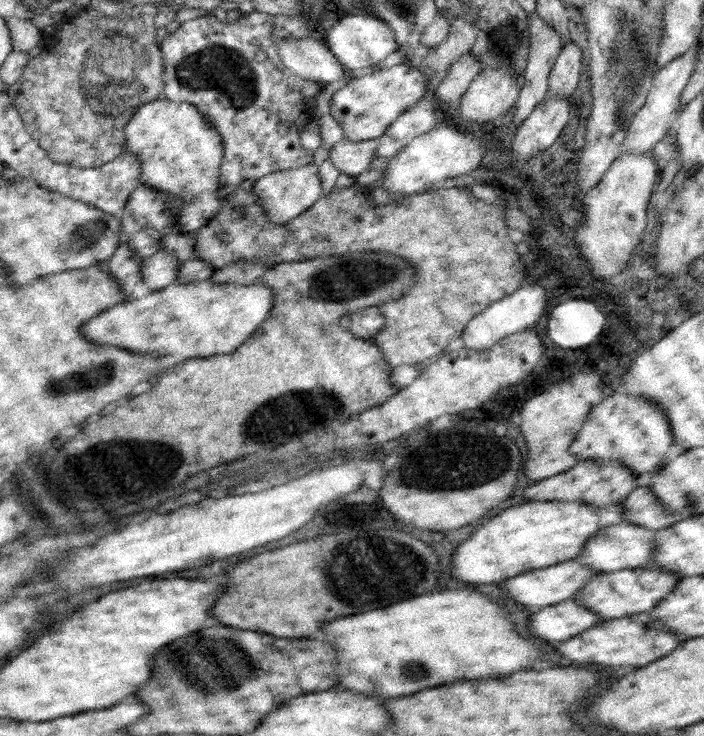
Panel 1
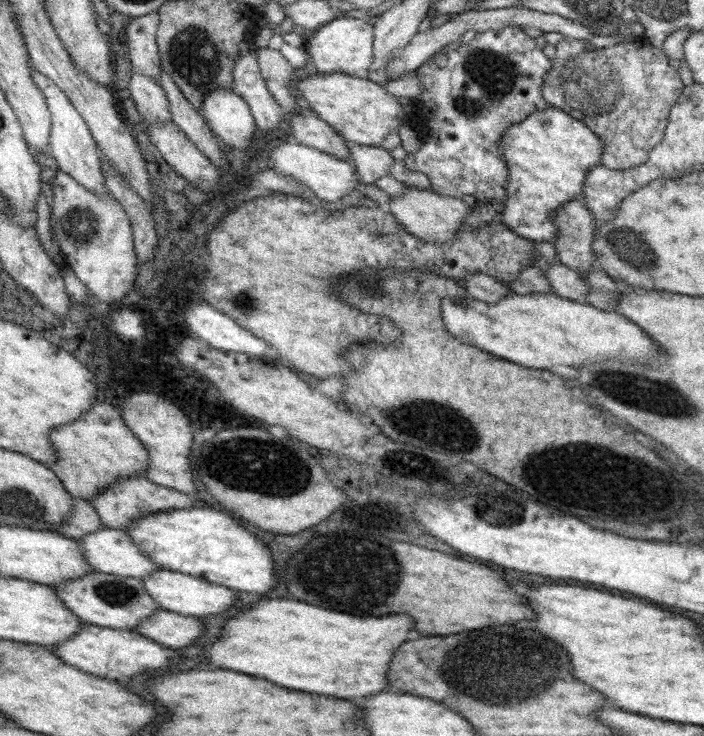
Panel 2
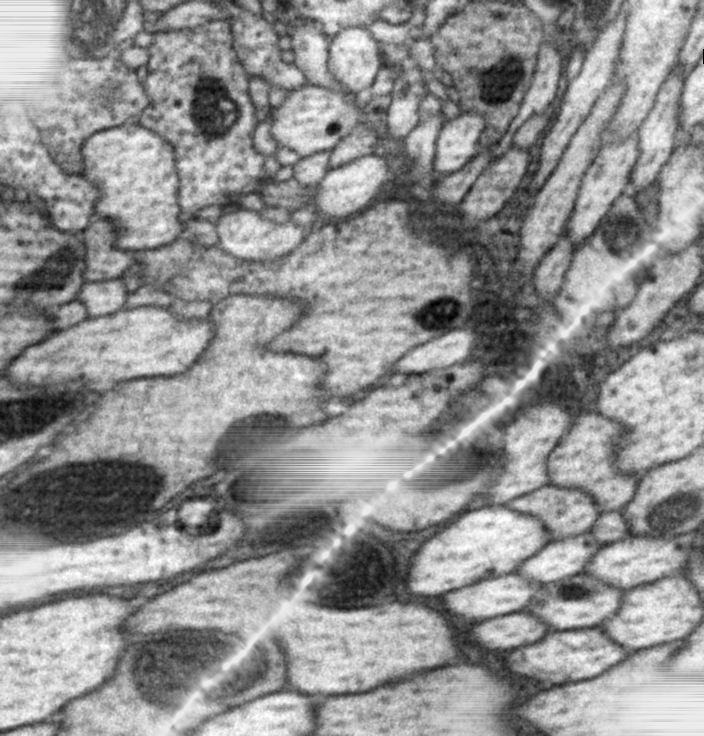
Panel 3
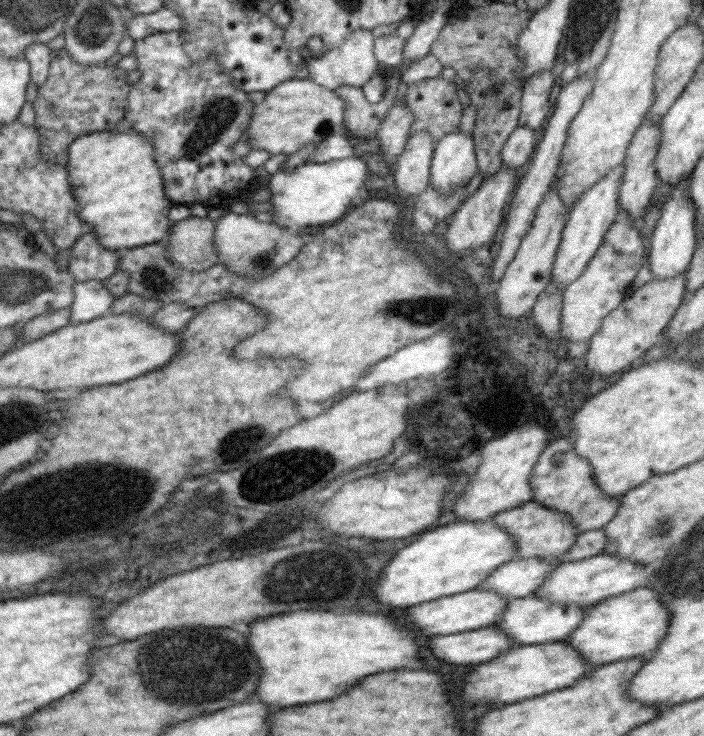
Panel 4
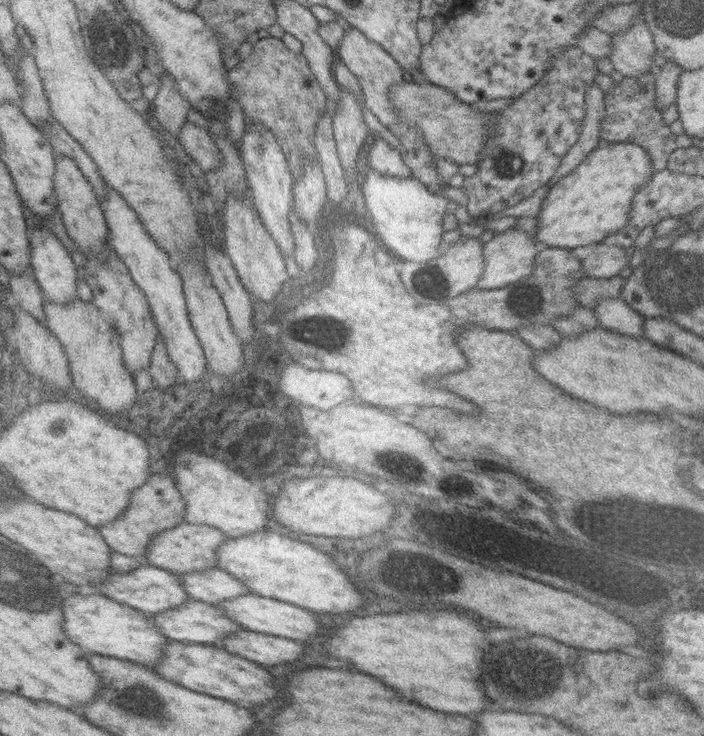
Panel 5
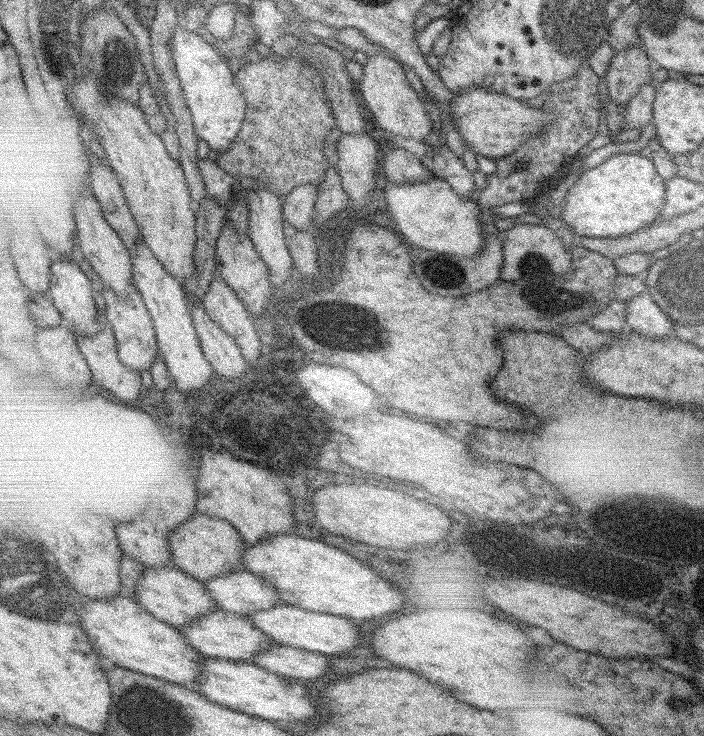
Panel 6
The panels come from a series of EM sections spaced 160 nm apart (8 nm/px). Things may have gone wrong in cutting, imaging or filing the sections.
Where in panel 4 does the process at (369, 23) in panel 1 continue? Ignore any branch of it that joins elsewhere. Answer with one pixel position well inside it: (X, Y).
(352, 65)

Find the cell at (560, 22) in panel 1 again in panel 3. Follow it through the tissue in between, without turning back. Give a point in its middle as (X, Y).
(541, 91)

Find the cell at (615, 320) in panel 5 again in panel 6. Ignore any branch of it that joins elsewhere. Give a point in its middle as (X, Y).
(642, 316)

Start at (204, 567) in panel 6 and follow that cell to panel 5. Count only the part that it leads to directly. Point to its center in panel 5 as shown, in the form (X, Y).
(188, 548)

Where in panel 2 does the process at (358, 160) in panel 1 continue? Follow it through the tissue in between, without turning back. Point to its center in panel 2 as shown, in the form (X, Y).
(372, 163)

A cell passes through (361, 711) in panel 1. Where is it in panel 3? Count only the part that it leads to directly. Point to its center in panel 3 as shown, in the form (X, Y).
(262, 733)

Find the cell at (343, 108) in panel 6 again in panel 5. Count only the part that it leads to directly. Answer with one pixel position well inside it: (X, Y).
(295, 19)

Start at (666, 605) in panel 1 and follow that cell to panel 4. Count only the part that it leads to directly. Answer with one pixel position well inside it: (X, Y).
(620, 628)

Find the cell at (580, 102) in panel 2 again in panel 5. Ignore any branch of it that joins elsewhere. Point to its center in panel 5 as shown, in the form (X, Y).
(630, 118)

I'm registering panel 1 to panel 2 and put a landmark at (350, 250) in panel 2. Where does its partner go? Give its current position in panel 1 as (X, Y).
(353, 250)

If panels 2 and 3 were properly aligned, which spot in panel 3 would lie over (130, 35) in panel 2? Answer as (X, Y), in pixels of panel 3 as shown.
(568, 40)

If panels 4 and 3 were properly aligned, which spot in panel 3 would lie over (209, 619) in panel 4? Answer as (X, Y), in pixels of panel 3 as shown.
(204, 625)

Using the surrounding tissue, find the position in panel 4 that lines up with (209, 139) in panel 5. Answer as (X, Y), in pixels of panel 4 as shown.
(499, 156)

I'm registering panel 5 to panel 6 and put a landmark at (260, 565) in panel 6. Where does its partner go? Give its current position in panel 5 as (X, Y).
(257, 568)

